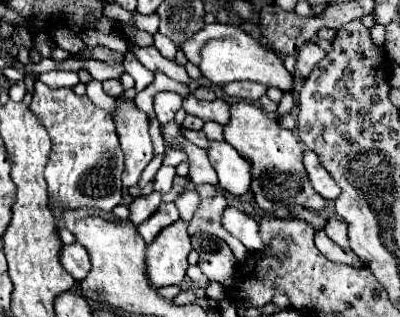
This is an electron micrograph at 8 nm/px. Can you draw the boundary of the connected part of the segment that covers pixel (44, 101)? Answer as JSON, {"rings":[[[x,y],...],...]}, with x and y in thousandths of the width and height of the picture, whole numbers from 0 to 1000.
{"rings":[[[88,259],[88,297],[73,328],[128,429],[128,486],[113,530],[123,631],[138,688],[158,656],[248,656],[278,669],[303,644],[308,479],[288,423],[288,385],[273,353],[238,334],[218,303],[188,303],[178,278],[128,284],[108,259]]]}

